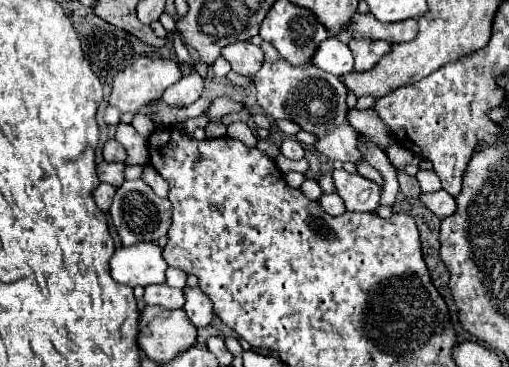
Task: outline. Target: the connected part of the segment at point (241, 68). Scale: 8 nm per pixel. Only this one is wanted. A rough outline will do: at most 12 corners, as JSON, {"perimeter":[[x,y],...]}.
{"perimeter":[[251,42],[223,48],[231,70],[253,76],[263,62],[263,50]]}

